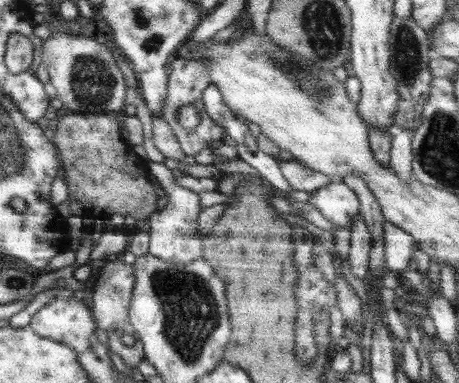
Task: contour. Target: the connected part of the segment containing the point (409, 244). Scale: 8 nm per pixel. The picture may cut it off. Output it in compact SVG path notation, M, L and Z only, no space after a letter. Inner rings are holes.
M385 222L384 224L384 258L386 267L396 275L401 274L410 264L413 248L417 245L412 236L404 230Z

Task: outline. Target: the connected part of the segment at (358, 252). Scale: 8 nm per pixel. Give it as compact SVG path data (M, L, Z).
M356 214L352 222L350 249L347 256L352 274L363 282L367 281L370 261L370 247L372 247L372 234L368 232L368 226L362 218L362 214Z

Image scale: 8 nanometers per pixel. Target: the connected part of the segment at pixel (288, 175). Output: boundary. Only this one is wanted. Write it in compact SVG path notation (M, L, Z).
M279 160L279 167L293 190L305 190L308 193L313 193L330 183L330 175L318 172L296 160Z

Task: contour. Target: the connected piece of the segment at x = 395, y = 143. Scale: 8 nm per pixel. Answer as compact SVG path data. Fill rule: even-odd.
M411 129L395 130L391 140L389 152L390 167L394 169L396 176L400 180L410 180L413 178L413 132Z

